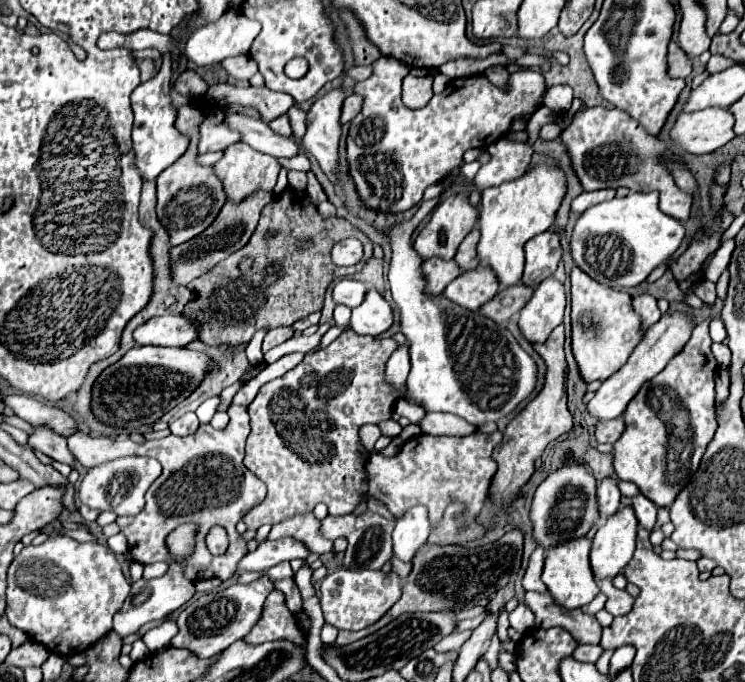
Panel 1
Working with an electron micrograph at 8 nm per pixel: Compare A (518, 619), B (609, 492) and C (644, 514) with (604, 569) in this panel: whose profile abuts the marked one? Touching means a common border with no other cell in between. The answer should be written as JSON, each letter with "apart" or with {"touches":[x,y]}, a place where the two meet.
{"A":"apart","B":{"touches":[611,515]},"C":{"touches":[633,513]}}

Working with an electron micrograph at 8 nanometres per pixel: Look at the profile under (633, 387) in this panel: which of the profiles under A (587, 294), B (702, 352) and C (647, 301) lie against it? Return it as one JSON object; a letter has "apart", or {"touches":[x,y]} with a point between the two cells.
{"A":{"touches":[627,358]},"B":{"touches":[659,371]},"C":{"touches":[653,323]}}

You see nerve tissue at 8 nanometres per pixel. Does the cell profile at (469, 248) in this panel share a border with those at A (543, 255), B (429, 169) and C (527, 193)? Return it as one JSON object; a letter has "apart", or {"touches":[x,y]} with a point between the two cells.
{"A":"apart","B":"apart","C":{"touches":[478,242]}}

